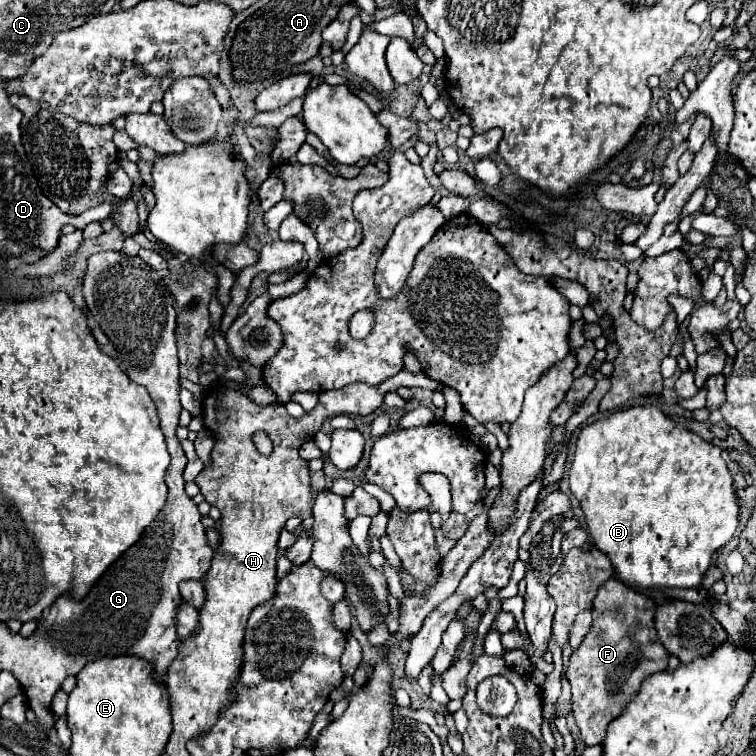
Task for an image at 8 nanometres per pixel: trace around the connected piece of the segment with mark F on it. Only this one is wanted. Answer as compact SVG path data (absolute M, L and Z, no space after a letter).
M607 580L593 600L593 624L583 644L573 650L565 678L573 692L573 714L581 728L581 740L587 746L601 744L607 726L615 720L639 692L641 682L667 668L669 652L659 642L653 626L657 604L651 596L623 584L621 580Z

